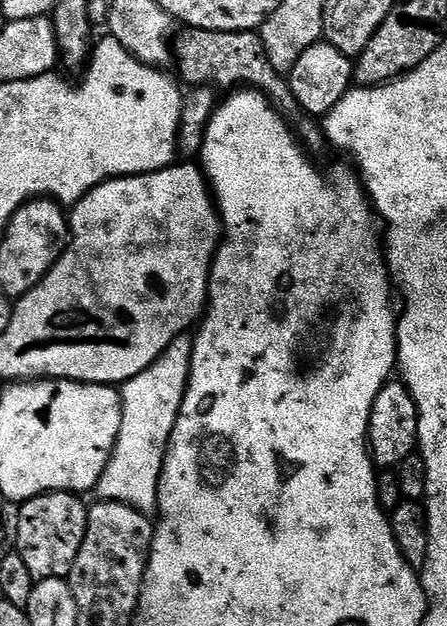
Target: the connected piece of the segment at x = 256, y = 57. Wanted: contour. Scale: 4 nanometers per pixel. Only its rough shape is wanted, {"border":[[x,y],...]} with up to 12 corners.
{"border":[[183,29],[172,58],[190,86],[257,88],[299,113],[261,33]]}

